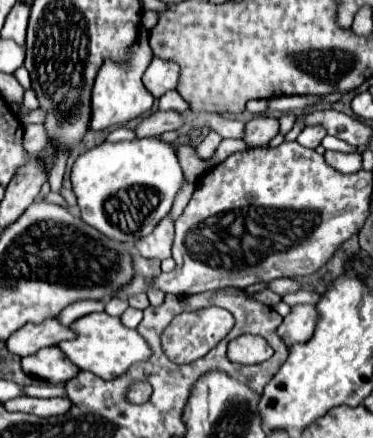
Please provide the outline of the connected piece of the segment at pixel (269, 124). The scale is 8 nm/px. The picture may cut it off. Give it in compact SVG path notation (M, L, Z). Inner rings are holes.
M257 117L251 119L245 125L245 135L243 141L247 143L247 149L257 149L257 147L267 147L267 143L279 133L279 121L273 117Z

